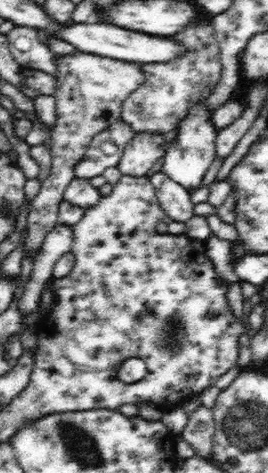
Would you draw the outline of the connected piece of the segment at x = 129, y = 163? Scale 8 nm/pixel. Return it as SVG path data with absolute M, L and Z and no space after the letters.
M136 133L126 144L117 168L121 175L142 177L166 150L164 133Z

